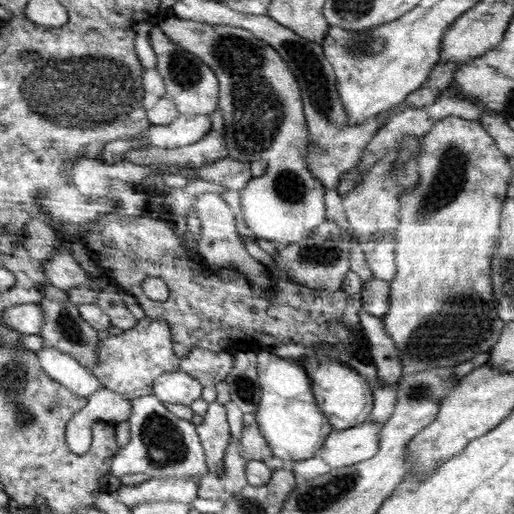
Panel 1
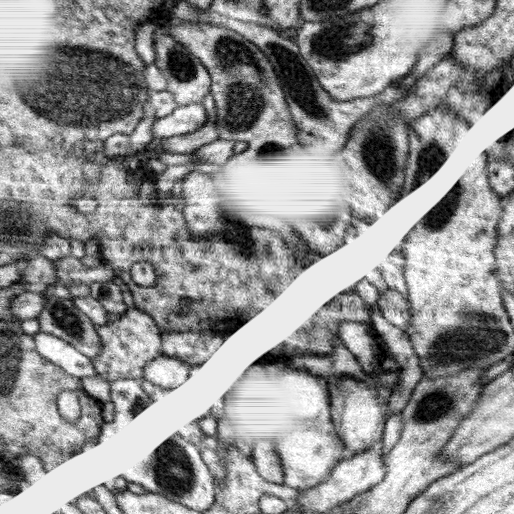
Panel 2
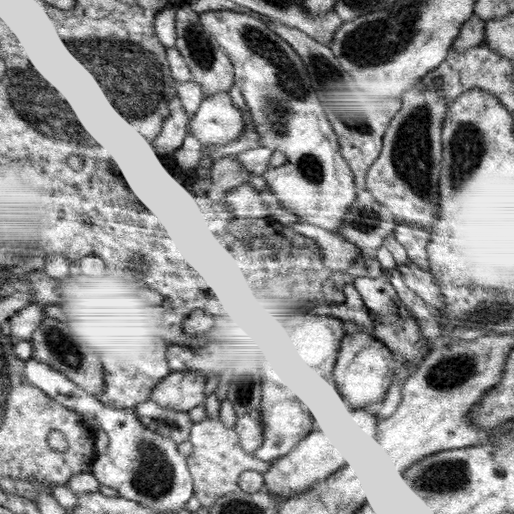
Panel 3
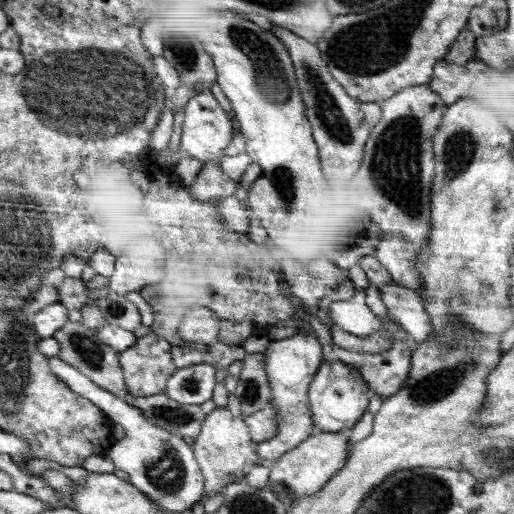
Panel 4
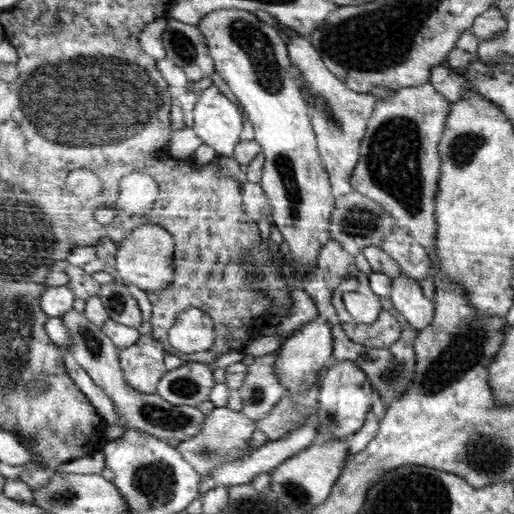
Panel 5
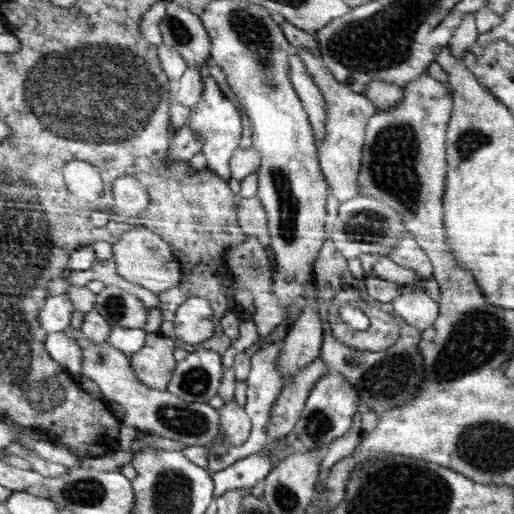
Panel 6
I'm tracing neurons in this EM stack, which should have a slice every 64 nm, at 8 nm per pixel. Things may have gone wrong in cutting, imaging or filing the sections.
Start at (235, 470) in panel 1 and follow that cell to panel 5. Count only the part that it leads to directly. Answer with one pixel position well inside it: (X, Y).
(224, 440)

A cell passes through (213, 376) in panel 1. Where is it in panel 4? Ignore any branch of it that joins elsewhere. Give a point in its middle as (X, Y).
(221, 356)

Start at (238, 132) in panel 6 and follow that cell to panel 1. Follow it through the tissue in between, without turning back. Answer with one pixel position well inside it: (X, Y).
(187, 130)

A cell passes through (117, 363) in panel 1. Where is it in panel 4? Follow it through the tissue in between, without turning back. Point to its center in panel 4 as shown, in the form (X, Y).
(148, 365)

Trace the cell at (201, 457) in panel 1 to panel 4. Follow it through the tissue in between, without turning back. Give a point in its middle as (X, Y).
(162, 465)

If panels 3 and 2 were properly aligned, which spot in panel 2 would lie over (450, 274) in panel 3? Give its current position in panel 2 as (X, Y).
(433, 302)

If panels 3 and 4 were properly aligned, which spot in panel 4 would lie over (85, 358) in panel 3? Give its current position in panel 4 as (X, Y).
(101, 356)

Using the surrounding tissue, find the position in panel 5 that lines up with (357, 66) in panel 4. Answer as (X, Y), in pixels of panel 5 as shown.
(351, 60)

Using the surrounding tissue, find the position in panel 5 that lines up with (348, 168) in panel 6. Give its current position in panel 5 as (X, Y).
(349, 163)

